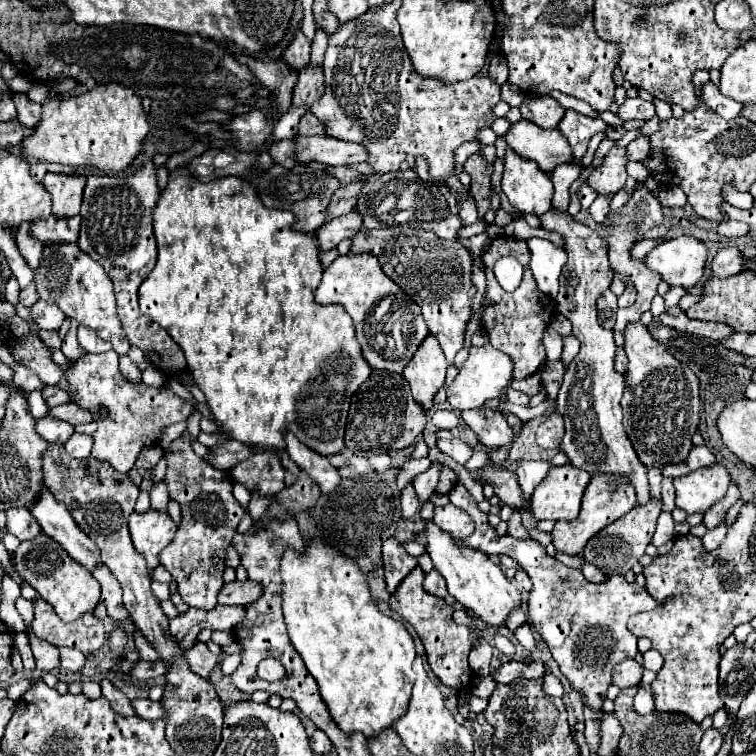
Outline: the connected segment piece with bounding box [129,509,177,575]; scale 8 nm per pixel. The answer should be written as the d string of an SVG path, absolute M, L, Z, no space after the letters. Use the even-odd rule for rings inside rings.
M151 509L149 513L133 513L129 517L129 531L135 551L145 557L151 575L159 565L159 553L173 541L177 527L167 513L157 513Z

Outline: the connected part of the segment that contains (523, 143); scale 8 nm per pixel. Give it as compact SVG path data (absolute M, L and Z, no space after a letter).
M527 119L513 123L505 133L505 141L517 155L535 161L541 171L553 171L573 157L567 139L557 129L547 131L535 123L527 123Z

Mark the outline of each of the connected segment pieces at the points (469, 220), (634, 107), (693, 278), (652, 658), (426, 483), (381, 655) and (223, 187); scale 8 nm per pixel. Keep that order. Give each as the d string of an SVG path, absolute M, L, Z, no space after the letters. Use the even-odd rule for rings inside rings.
M463 199L463 201L457 201L461 205L461 219L463 219L463 225L473 225L477 221L477 209L475 209L475 199Z
M641 97L635 99L625 99L625 103L621 105L619 113L617 113L623 121L631 121L631 119L641 119L647 121L649 117L655 115L655 107L651 101L645 101Z
M683 235L659 243L645 255L643 261L651 271L659 273L665 283L689 289L703 277L707 249L699 239Z
M649 649L647 653L643 653L643 657L645 657L645 663L643 663L645 669L651 669L657 673L663 667L663 657L655 649Z
M433 463L425 473L415 477L413 487L415 487L419 503L425 503L433 495L433 487L437 487L437 481L439 481L439 471L437 471L439 467L441 467L441 463Z
M317 539L317 543L311 541L303 555L287 549L281 559L281 577L283 615L291 643L301 655L307 671L313 675L319 687L319 695L325 701L333 721L345 735L359 731L367 739L377 737L385 729L391 729L393 723L405 715L415 681L415 645L409 631L377 609L369 595L367 579L361 575L361 569L353 563L353 559L323 545L321 539Z
M177 169L169 175L169 183L165 191L161 193L157 207L153 211L153 229L157 237L157 249L159 249L159 259L155 269L147 275L147 279L139 287L139 305L145 315L149 315L153 321L157 321L177 345L183 347L185 359L187 359L187 369L193 375L195 385L203 391L209 411L215 417L215 423L219 425L219 433L227 435L229 439L241 441L249 447L255 449L273 449L281 451L285 449L285 433L293 433L305 447L311 451L317 451L323 457L337 455L343 449L343 433L345 433L345 421L347 421L347 411L349 411L349 399L357 391L357 387L369 377L371 367L365 363L361 355L361 347L357 345L355 339L355 329L353 323L347 315L347 311L341 305L317 305L313 291L321 283L323 267L319 263L319 251L317 251L317 241L311 233L301 233L291 229L293 215L289 211L275 211L267 209L261 199L257 197L257 191L253 191L253 185L249 181L237 179L237 177L223 177L211 183L199 183L189 175L187 169ZM327 369L331 371L343 371L343 379L317 379L325 377Z

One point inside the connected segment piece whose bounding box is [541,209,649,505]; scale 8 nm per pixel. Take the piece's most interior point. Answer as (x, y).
(590, 398)

